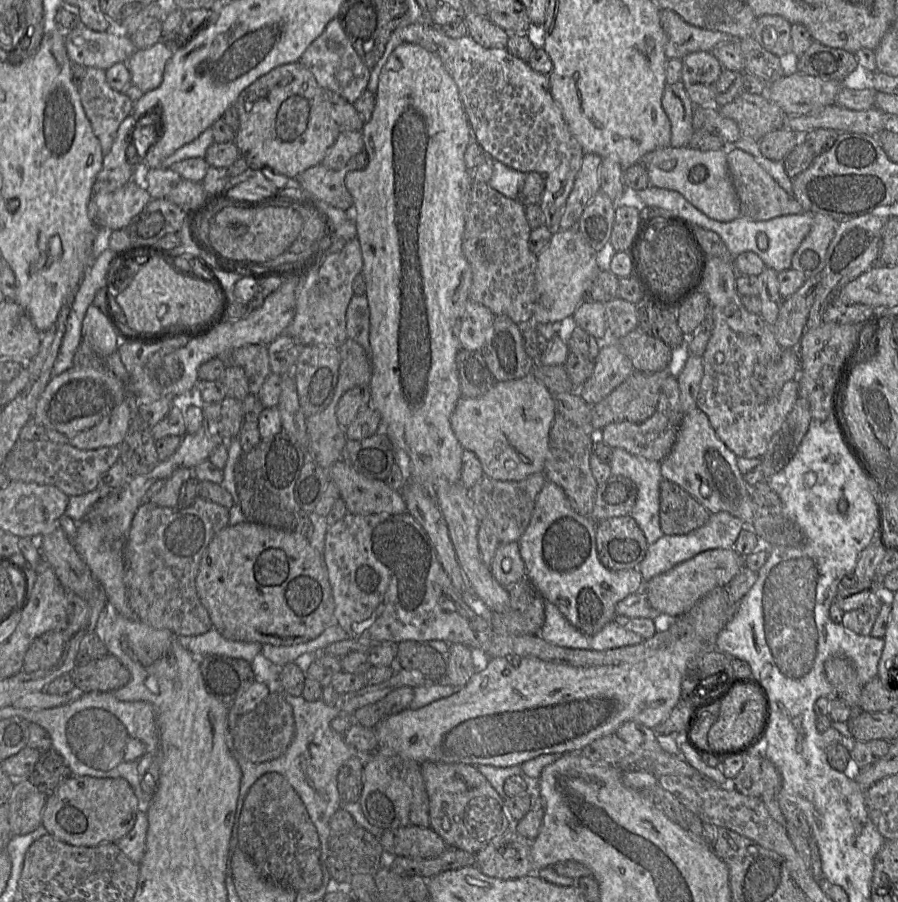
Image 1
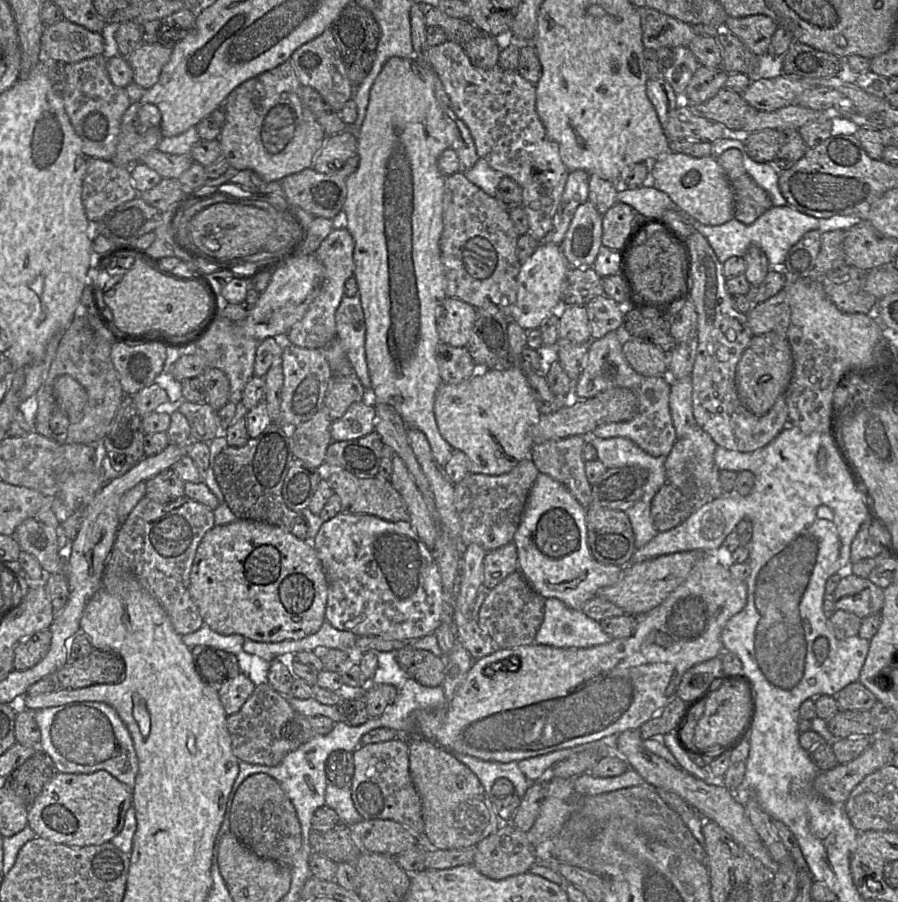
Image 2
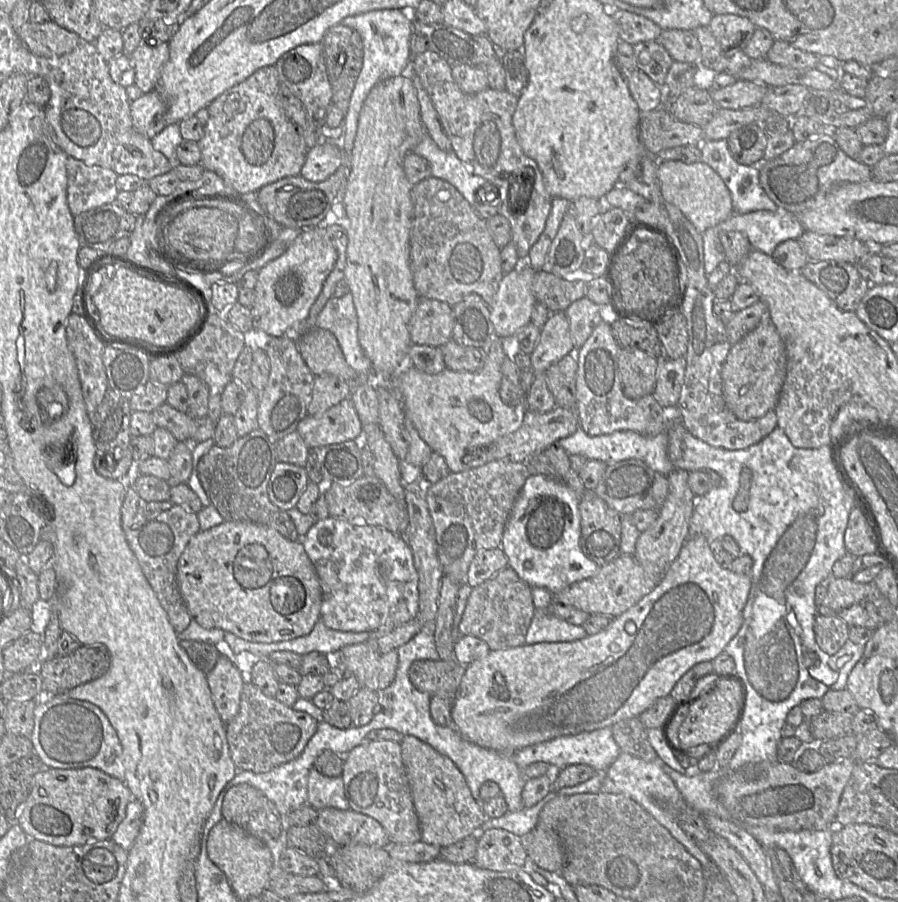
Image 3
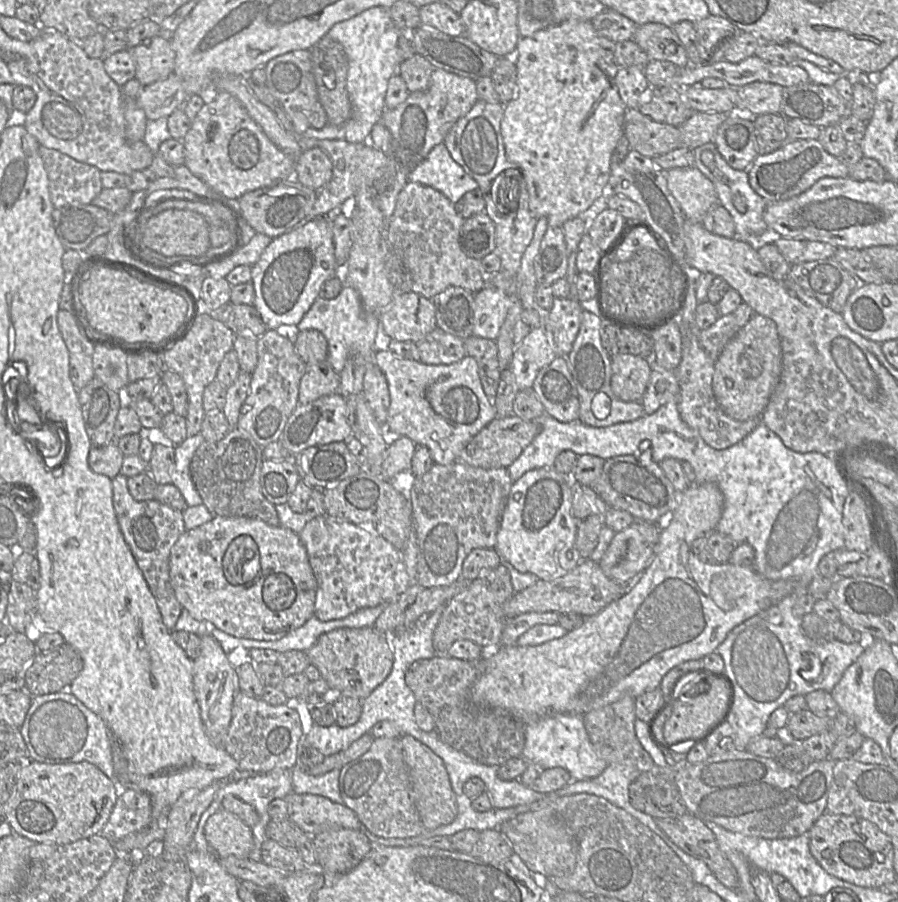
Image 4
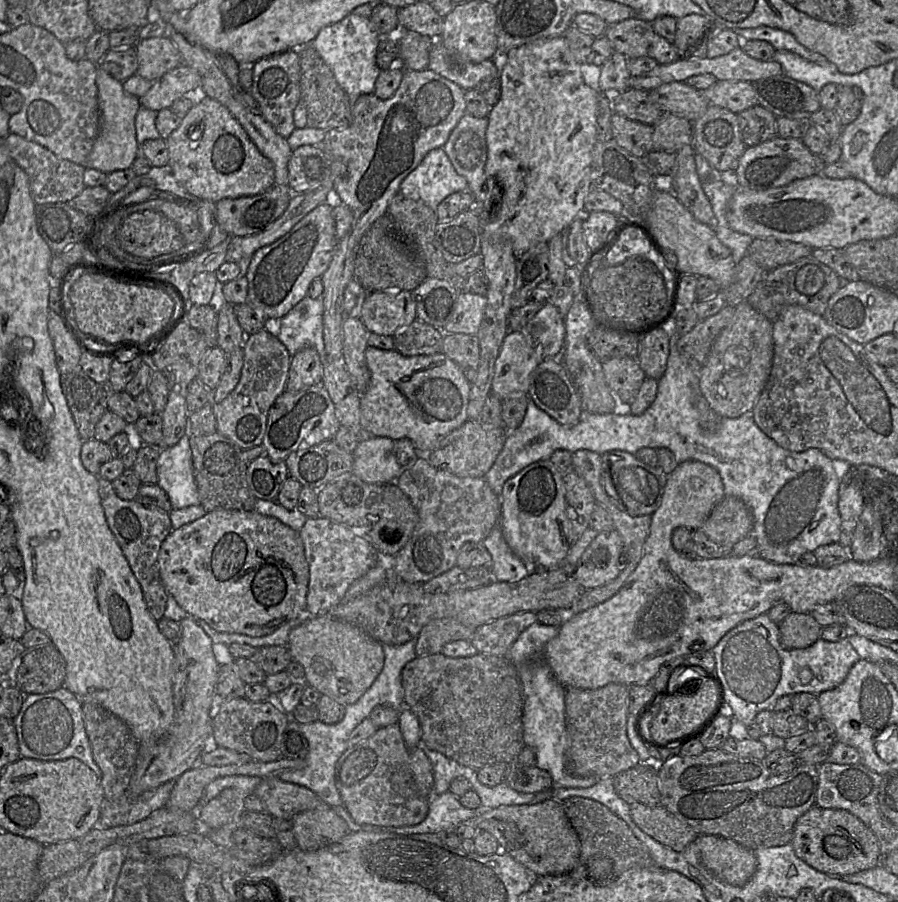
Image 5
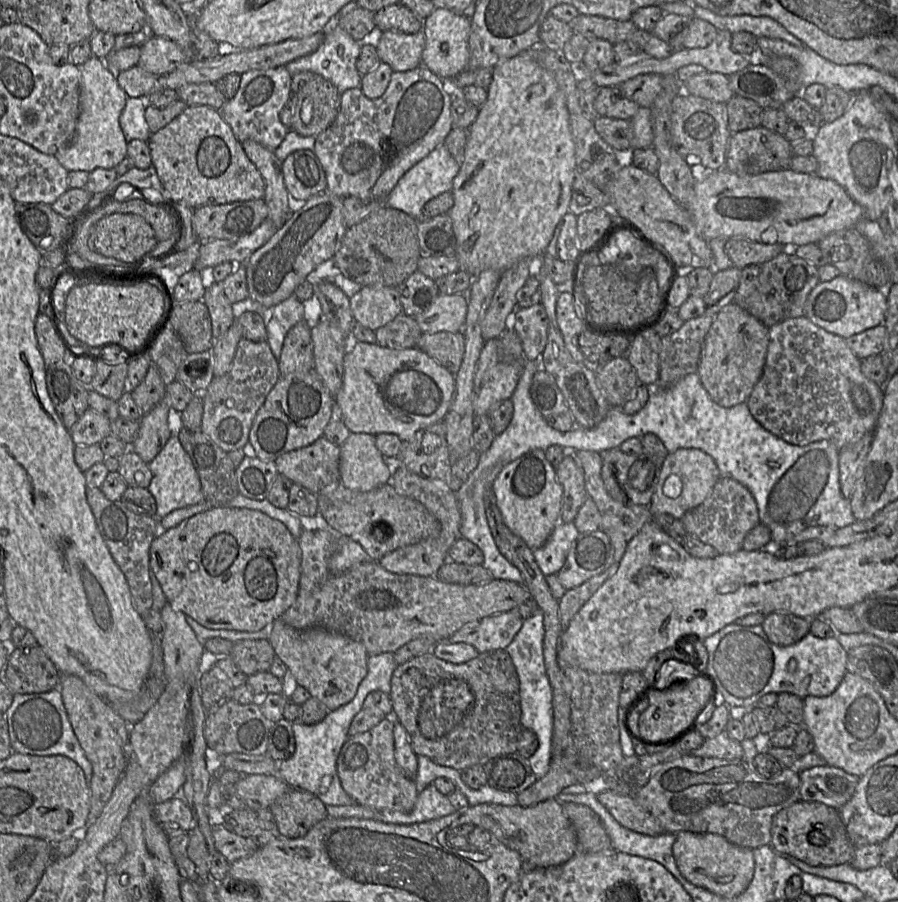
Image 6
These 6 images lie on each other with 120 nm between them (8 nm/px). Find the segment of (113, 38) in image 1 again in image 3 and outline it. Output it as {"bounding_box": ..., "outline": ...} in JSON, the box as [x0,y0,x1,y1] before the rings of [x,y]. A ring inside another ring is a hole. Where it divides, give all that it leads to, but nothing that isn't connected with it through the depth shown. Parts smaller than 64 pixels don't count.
{"bounding_box":[18,21,85,57],"outline":[[[28,21],[19,28],[18,37],[33,54],[44,57],[68,54],[85,41],[53,21]]]}

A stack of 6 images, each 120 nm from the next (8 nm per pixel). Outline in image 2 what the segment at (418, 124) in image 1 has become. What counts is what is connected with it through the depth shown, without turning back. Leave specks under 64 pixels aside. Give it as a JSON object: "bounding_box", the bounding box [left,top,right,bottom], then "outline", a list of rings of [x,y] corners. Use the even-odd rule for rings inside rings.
{"bounding_box":[343,57,458,467],"outline":[[[401,57],[390,58],[376,78],[369,95],[369,102],[364,121],[357,132],[357,155],[359,165],[346,181],[346,199],[343,211],[346,215],[346,228],[354,239],[353,261],[355,265],[353,277],[358,285],[358,295],[364,314],[366,326],[365,353],[371,379],[370,396],[374,403],[392,406],[402,417],[407,426],[420,430],[428,440],[432,455],[436,462],[444,467],[450,460],[453,448],[441,436],[434,416],[434,402],[439,387],[443,384],[436,361],[436,349],[441,343],[437,329],[437,319],[440,309],[447,298],[445,269],[441,260],[440,237],[443,231],[443,192],[446,176],[438,168],[441,154],[452,147],[458,139],[456,122],[451,119],[439,105],[435,96],[435,83],[438,76],[429,65],[421,65],[415,59]]]}

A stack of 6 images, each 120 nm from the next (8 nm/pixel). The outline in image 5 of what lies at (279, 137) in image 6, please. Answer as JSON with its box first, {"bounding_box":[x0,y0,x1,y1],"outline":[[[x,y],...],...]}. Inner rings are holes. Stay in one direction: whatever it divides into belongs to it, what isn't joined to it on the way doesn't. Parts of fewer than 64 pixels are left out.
{"bounding_box":[249,50,301,138],"outline":[[[288,50],[263,58],[252,65],[252,85],[249,90],[259,112],[284,138],[295,130],[293,112],[301,101],[301,66],[299,50]]]}

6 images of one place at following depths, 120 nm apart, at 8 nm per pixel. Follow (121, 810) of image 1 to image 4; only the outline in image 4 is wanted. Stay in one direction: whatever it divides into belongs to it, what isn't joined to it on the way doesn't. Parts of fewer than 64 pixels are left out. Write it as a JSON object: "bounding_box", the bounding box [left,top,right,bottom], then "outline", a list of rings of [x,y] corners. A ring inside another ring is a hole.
{"bounding_box":[5,760,120,844],"outline":[[[27,760],[5,804],[6,818],[14,833],[35,842],[68,844],[100,833],[120,790],[115,781],[88,761],[44,763]]]}

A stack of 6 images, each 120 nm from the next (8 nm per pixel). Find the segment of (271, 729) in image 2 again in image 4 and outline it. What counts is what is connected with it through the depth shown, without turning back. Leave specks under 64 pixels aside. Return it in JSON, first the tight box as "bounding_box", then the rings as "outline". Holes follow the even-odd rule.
{"bounding_box":[222,690,305,773],"outline":[[[238,690],[234,695],[231,715],[222,747],[238,763],[239,769],[267,773],[272,770],[291,770],[295,766],[298,743],[305,738],[304,726],[296,709],[286,704],[270,705]]]}

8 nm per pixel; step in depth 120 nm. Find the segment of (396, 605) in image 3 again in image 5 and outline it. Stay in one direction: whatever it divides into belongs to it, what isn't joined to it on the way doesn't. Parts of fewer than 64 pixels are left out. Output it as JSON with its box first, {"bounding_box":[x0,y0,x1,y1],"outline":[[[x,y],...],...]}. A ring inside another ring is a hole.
{"bounding_box":[299,515,378,616],"outline":[[[321,515],[307,518],[299,535],[309,565],[306,613],[310,616],[326,615],[343,601],[350,585],[375,565],[378,553],[359,532]]]}

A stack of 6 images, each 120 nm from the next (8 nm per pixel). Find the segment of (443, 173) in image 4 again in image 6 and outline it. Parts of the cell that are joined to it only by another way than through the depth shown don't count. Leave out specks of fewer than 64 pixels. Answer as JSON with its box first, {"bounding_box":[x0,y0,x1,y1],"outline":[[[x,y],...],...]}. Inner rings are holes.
{"bounding_box":[385,145,460,220],"outline":[[[440,145],[401,177],[385,200],[385,205],[401,210],[412,218],[420,220],[423,207],[428,201],[452,190],[453,180],[458,174],[459,168],[460,165],[455,161],[446,146]]]}

